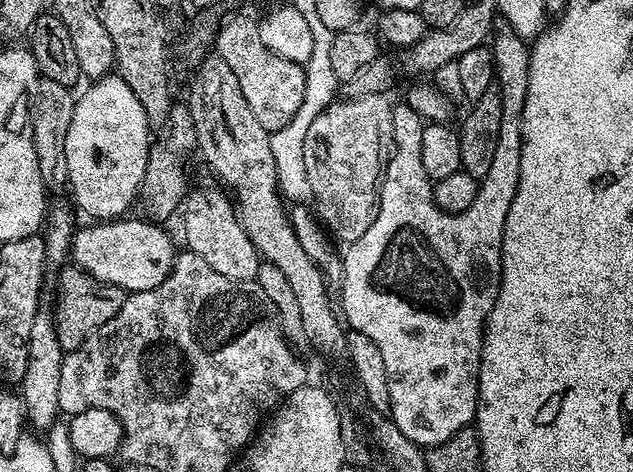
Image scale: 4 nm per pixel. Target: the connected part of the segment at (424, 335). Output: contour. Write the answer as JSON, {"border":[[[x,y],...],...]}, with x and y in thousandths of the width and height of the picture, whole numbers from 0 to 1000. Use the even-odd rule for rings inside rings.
{"border":[[[799,44],[790,47],[780,59],[780,68],[773,83],[773,97],[782,131],[782,172],[780,182],[785,186],[788,203],[791,206],[791,265],[785,273],[785,324],[779,324],[779,343],[773,347],[773,367],[763,373],[757,390],[757,407],[747,426],[747,434],[741,434],[741,443],[735,443],[728,451],[709,451],[708,447],[697,445],[687,430],[687,419],[681,407],[684,394],[682,381],[676,379],[671,358],[665,350],[665,282],[668,280],[668,265],[671,254],[665,250],[651,227],[645,227],[641,216],[630,214],[621,225],[621,273],[615,288],[615,303],[624,314],[615,320],[615,335],[608,345],[608,360],[602,373],[602,394],[599,400],[599,449],[589,468],[589,477],[583,477],[583,485],[577,485],[577,494],[570,494],[570,502],[564,502],[556,515],[547,517],[545,530],[540,534],[542,581],[539,593],[539,608],[542,608],[542,650],[539,642],[539,667],[545,678],[547,691],[558,701],[569,701],[577,706],[577,714],[583,714],[589,722],[589,731],[596,731],[596,742],[602,746],[602,758],[608,765],[608,790],[615,790],[615,850],[618,852],[618,867],[615,873],[616,886],[622,888],[624,896],[640,917],[640,926],[646,926],[646,934],[652,934],[657,947],[664,951],[679,951],[694,939],[701,939],[709,926],[720,922],[730,905],[741,905],[749,898],[750,869],[754,867],[754,850],[757,847],[757,775],[760,773],[760,739],[763,737],[763,697],[769,689],[769,674],[779,655],[779,646],[785,638],[785,621],[788,619],[788,589],[795,572],[791,570],[791,519],[795,517],[795,487],[798,485],[798,460],[804,460],[804,434],[810,434],[810,417],[817,409],[817,383],[823,375],[823,307],[826,305],[826,242],[829,239],[829,197],[836,193],[836,129],[839,127],[839,104],[834,89],[825,83],[820,72],[801,51]]]}

